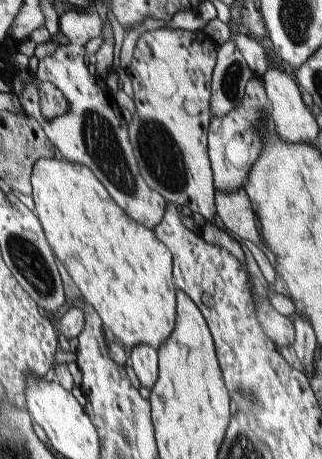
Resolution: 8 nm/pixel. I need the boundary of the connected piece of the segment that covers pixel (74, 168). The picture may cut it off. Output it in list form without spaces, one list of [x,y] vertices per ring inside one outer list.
[[[40,158],[34,162],[32,166],[32,176],[30,176],[30,184],[32,184],[32,200],[34,200],[34,210],[32,214],[36,216],[40,228],[42,228],[42,234],[46,238],[46,244],[48,248],[52,248],[52,254],[56,256],[56,260],[64,266],[64,270],[68,272],[70,280],[74,282],[74,286],[82,292],[82,298],[96,310],[96,314],[100,316],[102,324],[114,334],[114,338],[122,344],[122,348],[126,350],[132,350],[136,346],[148,346],[150,350],[158,350],[166,338],[172,334],[174,326],[176,326],[176,288],[174,288],[174,282],[172,282],[172,254],[164,248],[162,242],[156,240],[154,232],[136,224],[134,220],[130,220],[126,216],[126,212],[122,212],[116,202],[108,196],[106,188],[98,182],[98,178],[92,174],[92,170],[88,170],[88,166],[84,164],[76,164],[76,162],[68,162],[68,160],[62,160],[62,158]]]

